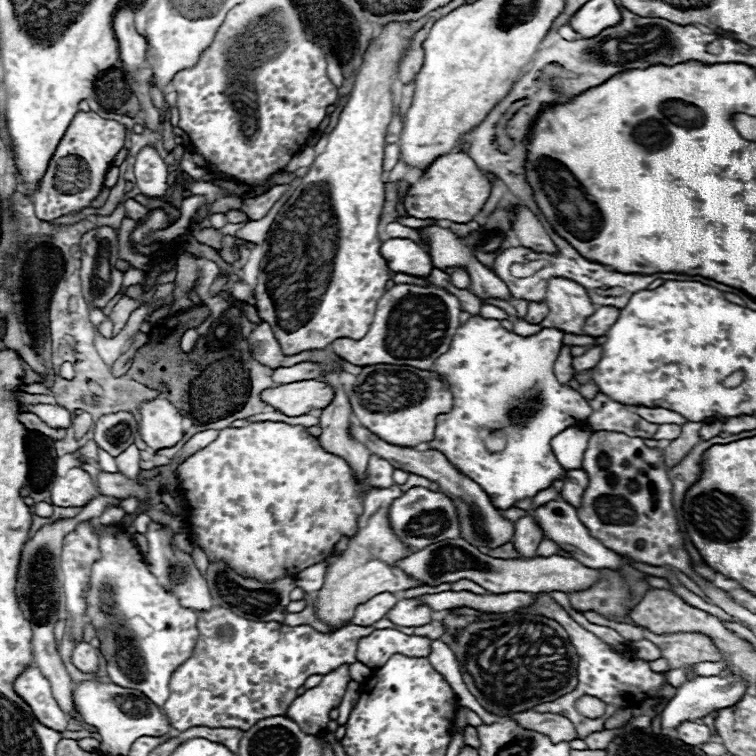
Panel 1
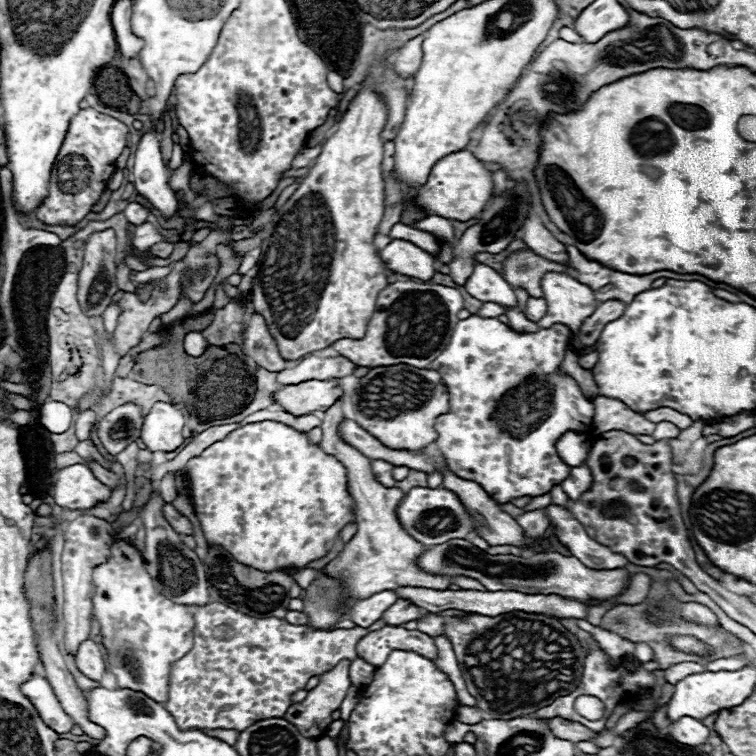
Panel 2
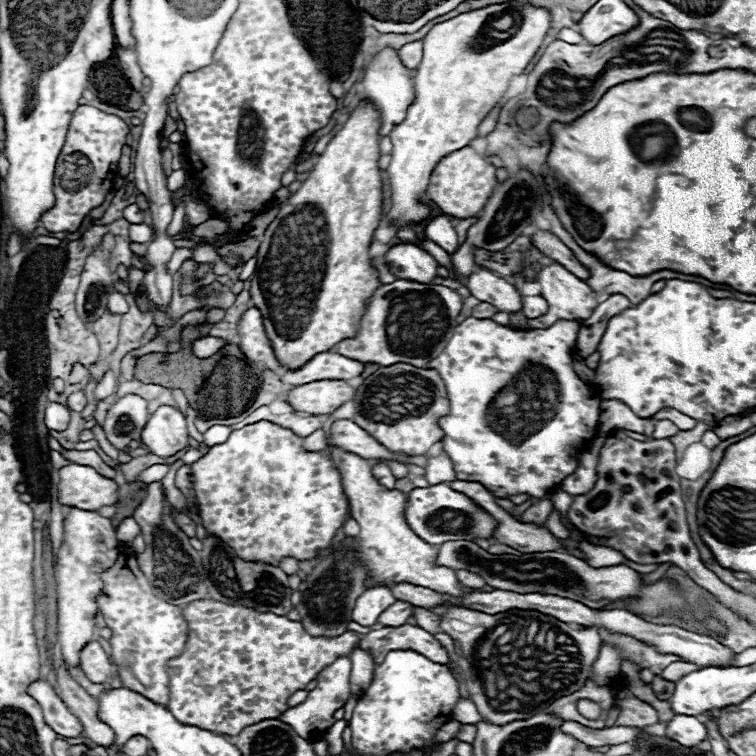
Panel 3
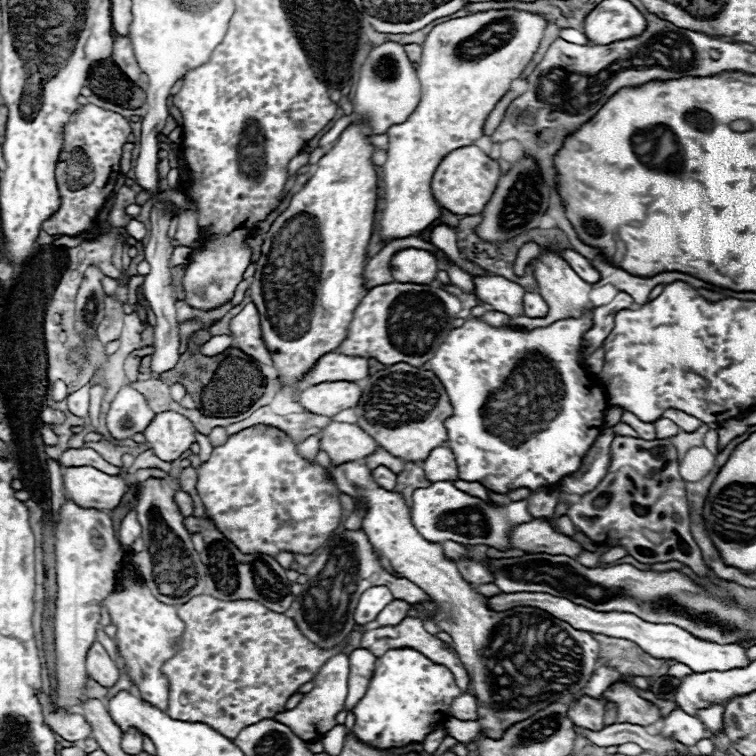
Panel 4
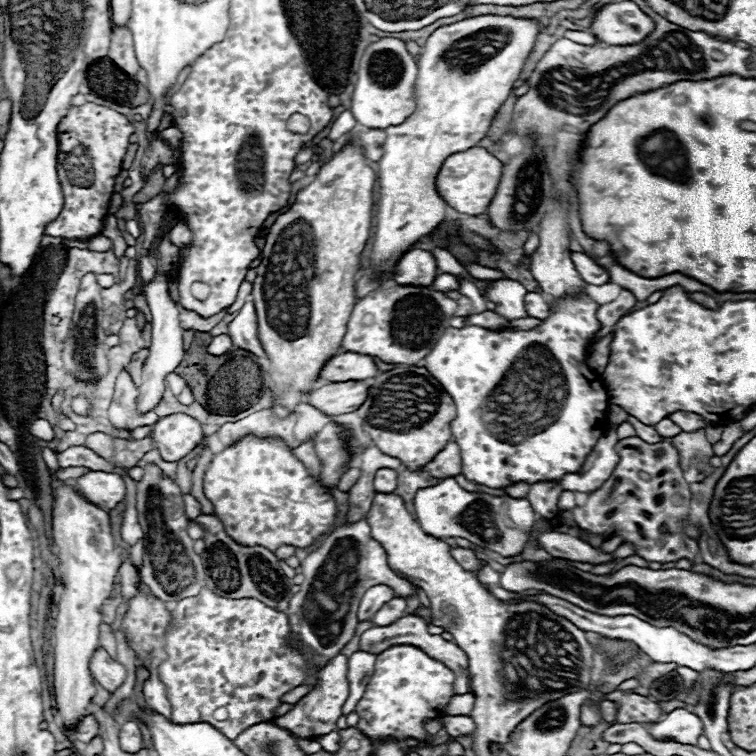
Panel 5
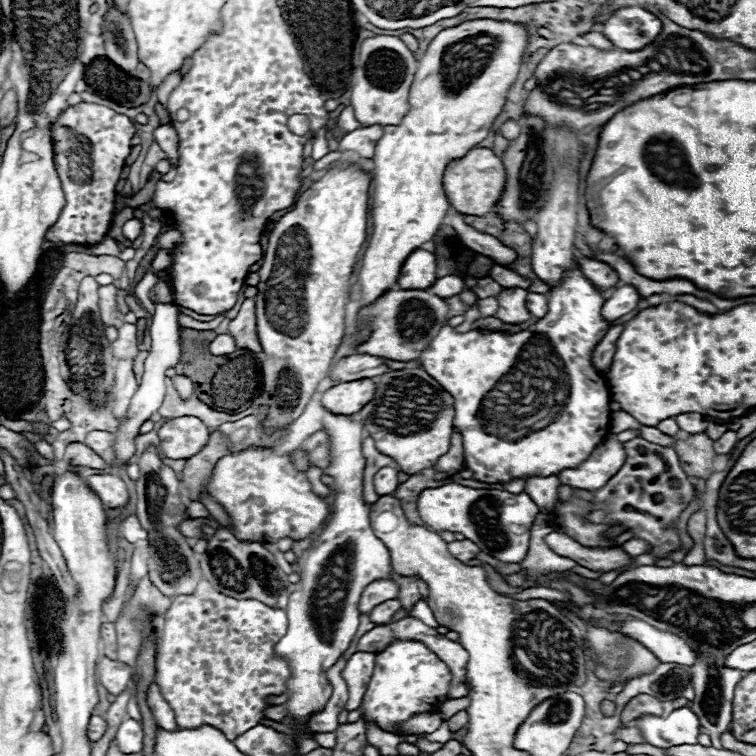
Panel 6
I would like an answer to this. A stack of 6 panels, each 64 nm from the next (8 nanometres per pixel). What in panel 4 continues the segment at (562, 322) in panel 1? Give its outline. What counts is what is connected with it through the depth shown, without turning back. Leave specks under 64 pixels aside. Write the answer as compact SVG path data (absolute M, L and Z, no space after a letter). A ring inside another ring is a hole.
M546 246L546 248L542 250L542 254L532 260L532 272L534 272L534 278L536 278L536 284L538 284L539 294L544 298L548 306L550 306L548 316L546 316L546 318L528 318L528 316L512 318L512 320L510 320L510 326L512 326L512 328L518 328L518 326L520 326L520 330L534 330L534 328L548 326L548 324L560 320L560 316L580 316L580 312L582 312L584 308L592 308L592 306L594 306L594 304L590 302L590 298L588 298L590 284L584 282L584 280L570 268L570 264L560 256L558 250Z

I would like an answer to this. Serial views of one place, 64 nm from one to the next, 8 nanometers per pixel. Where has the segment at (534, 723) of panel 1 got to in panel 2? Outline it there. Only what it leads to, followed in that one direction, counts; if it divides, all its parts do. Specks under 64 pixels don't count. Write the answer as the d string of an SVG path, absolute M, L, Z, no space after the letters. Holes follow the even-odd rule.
M550 718L548 726L554 732L554 736L564 738L564 740L572 740L572 742L592 740L592 738L598 736L598 732L592 732L578 722L570 722L570 720L564 720L564 718Z

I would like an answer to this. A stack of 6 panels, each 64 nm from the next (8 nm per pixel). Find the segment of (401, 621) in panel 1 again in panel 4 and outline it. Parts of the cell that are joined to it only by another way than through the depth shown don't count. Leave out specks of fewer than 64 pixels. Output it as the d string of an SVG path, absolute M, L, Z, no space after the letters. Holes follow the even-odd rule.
M392 600L392 604L388 604L378 616L376 616L376 622L380 626L384 624L400 624L400 620L404 620L408 616L408 610L412 606L404 600Z

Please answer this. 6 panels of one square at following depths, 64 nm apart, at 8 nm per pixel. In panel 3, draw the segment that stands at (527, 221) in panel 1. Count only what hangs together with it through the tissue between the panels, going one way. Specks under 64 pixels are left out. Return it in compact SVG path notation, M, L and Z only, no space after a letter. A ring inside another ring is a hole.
M536 228L534 236L532 236L532 244L534 244L538 250L542 250L548 258L560 262L560 264L562 264L564 268L568 268L572 274L580 276L580 280L588 280L588 278L590 278L590 270L584 268L584 266L580 264L580 260L576 260L574 252L572 252L568 246L564 246L554 234L542 232L542 230Z

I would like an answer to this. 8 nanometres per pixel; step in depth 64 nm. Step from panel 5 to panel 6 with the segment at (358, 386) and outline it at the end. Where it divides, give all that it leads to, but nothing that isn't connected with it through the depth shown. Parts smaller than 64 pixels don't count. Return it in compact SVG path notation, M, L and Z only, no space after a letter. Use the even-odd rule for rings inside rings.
M370 378L340 382L322 394L322 404L334 414L354 414L372 400L376 394L376 384Z

